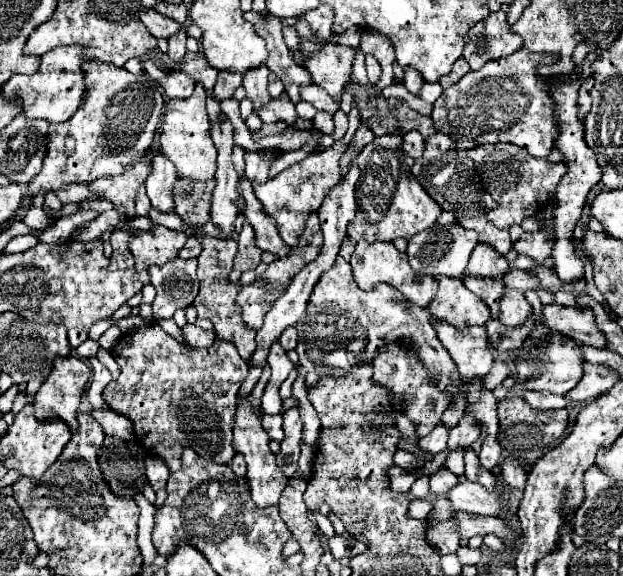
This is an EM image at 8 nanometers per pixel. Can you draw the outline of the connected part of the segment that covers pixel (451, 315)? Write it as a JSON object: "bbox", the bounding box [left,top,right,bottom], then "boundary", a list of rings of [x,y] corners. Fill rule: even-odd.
{"bbox":[428,278,490,328],"boundary":[[[438,278],[438,292],[428,310],[458,328],[484,326],[490,320],[490,308],[462,284],[458,278]]]}

